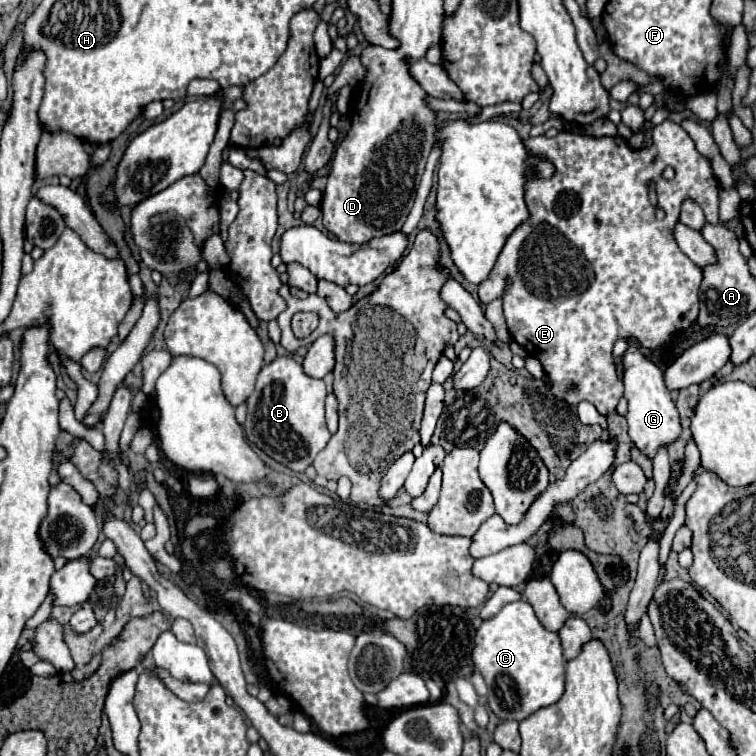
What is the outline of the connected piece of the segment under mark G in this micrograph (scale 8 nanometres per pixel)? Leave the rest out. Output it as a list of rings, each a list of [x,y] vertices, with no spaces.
[[[629,339],[629,349],[623,353],[623,383],[625,383],[625,397],[629,401],[627,409],[627,423],[629,423],[629,437],[635,443],[635,447],[649,459],[655,457],[655,453],[661,447],[669,447],[673,441],[681,435],[681,421],[679,413],[675,409],[675,403],[671,401],[671,395],[663,383],[663,371],[645,359],[637,351],[639,343],[635,339]]]

